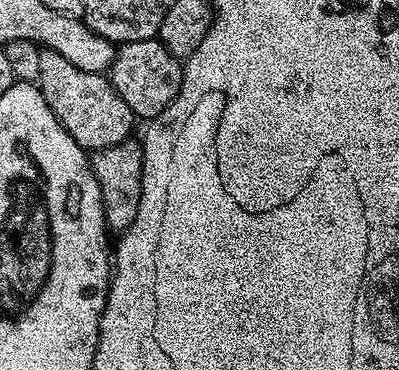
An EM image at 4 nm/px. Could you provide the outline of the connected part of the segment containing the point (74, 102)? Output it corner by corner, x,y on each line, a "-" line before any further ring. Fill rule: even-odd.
41,50
39,56
39,76
37,87
43,92
43,100
47,100
47,108
55,112
59,124
67,128
69,137
79,143
87,152
111,148
111,144
119,144
130,137
135,123
135,115
127,104
123,104
123,96
115,92
105,74
82,72
75,64
54,50

